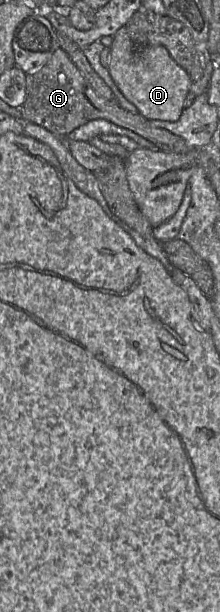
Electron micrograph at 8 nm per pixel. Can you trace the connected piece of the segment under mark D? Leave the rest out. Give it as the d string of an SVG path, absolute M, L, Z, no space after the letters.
M125 27L112 37L108 71L125 98L148 120L176 122L184 109L190 89L190 75L161 45L136 47Z

